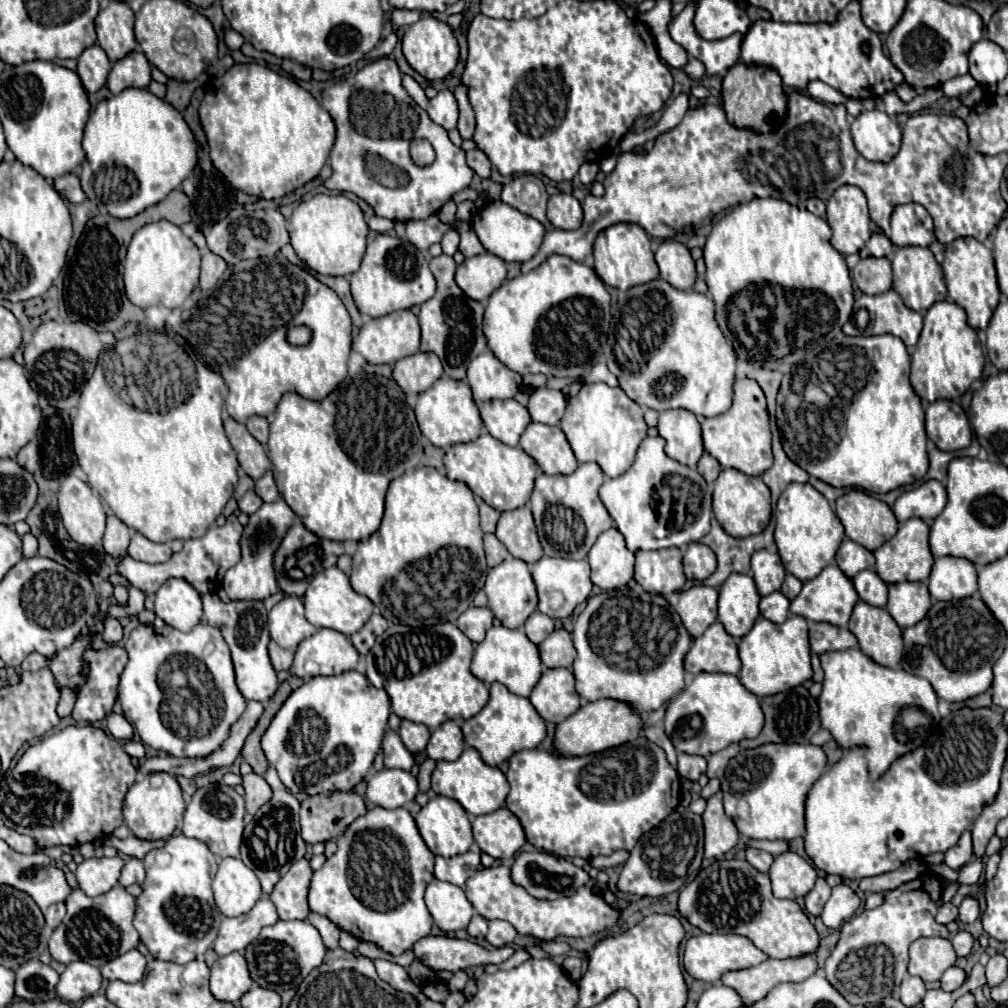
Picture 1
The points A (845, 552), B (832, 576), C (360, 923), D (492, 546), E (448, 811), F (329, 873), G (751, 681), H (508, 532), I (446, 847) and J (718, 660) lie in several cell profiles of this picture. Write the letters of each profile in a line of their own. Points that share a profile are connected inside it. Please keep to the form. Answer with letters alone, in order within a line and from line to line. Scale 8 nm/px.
A
B
C F
D
E I
G
H
J

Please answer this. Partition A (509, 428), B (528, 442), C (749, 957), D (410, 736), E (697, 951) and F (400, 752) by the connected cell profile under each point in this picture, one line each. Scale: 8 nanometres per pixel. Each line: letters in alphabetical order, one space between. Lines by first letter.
A
B
C E
D
F

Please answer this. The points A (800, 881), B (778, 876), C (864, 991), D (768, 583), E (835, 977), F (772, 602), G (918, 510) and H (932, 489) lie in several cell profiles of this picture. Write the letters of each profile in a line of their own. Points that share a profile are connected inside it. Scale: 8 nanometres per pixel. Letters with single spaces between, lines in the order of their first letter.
A B
C E
D
F
G H

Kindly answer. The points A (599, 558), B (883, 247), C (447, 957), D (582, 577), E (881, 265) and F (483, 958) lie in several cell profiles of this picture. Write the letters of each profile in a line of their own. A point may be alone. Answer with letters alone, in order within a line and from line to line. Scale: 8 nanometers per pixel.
A
B
C F
D
E

